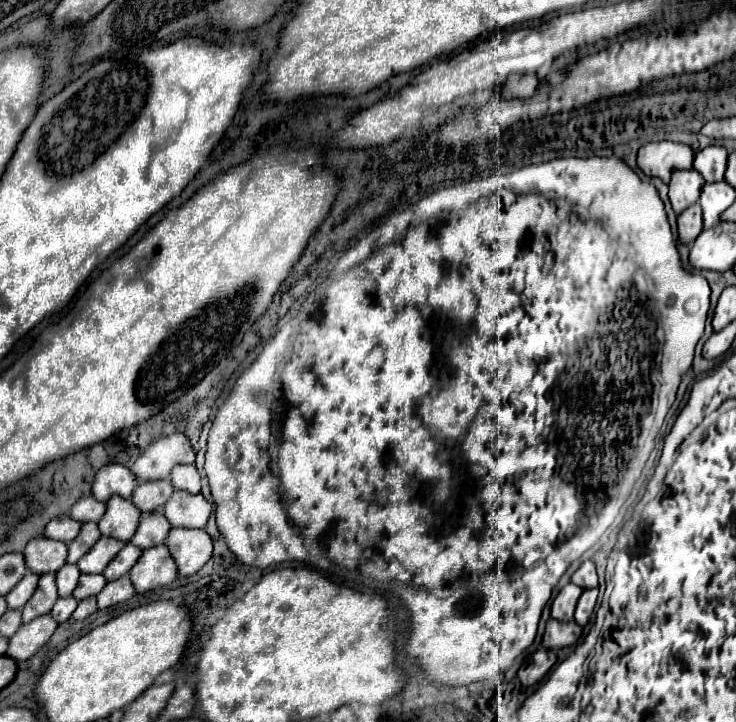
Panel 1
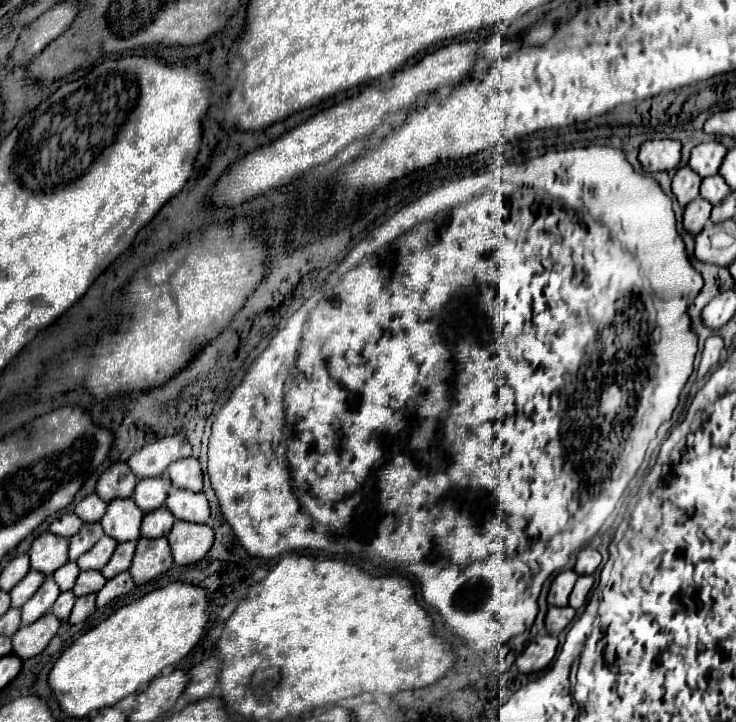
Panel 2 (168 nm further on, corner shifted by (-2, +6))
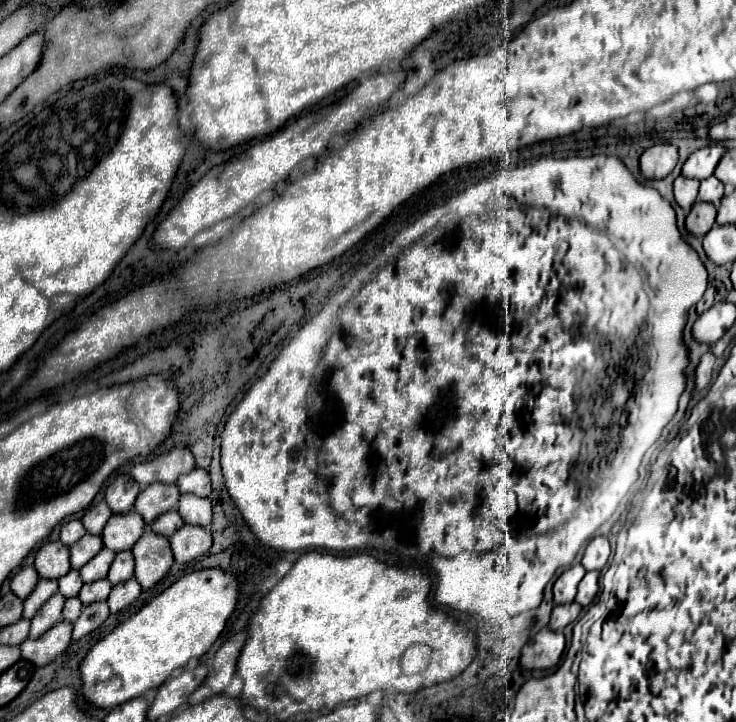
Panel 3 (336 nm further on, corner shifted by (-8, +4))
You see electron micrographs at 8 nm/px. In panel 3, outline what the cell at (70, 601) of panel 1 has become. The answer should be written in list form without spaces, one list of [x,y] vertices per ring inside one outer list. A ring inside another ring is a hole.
[[[68,598],[66,604],[64,604],[64,612],[62,612],[66,622],[76,622],[76,618],[78,618],[80,612],[82,612],[82,604],[80,604],[80,600],[78,600],[78,612],[74,612],[74,606],[76,606],[76,604],[74,604],[74,598]]]

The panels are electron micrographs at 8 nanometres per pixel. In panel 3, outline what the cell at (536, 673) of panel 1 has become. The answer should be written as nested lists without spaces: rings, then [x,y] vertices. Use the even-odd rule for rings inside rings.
[[[544,628],[536,636],[532,636],[528,644],[522,648],[520,666],[528,670],[546,670],[560,662],[562,652],[564,652],[564,634]]]

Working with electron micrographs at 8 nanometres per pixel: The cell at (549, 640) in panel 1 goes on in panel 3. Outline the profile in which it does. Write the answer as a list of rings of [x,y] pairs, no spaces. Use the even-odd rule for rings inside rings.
[[[572,602],[572,604],[564,604],[564,606],[554,606],[552,610],[552,618],[550,618],[550,628],[552,630],[564,630],[570,622],[574,622],[580,616],[582,606]]]

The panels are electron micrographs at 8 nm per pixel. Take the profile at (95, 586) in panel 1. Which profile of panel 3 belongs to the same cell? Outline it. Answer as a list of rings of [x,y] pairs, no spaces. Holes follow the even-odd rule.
[[[104,578],[104,580],[96,580],[96,582],[90,582],[90,584],[84,584],[78,598],[84,606],[92,604],[92,602],[98,602],[98,600],[106,600],[108,594],[110,594],[110,588],[112,584]]]

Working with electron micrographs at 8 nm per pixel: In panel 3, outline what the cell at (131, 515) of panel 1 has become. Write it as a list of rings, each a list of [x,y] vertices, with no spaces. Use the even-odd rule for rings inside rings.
[[[130,510],[128,514],[112,514],[102,532],[104,546],[114,552],[130,550],[140,540],[144,530],[146,522],[134,510]]]

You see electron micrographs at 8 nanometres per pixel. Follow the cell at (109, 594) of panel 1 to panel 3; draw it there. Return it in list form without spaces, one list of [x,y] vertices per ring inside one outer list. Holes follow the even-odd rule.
[[[130,578],[128,582],[120,582],[120,584],[112,586],[112,592],[106,602],[110,606],[110,612],[118,612],[118,610],[126,608],[138,596],[140,596],[140,584],[134,578]]]

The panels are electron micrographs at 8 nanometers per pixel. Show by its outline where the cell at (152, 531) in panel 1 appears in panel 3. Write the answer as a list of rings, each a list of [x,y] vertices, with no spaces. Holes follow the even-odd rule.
[[[170,510],[170,512],[162,514],[160,518],[156,518],[156,522],[150,524],[152,532],[156,532],[160,536],[166,536],[166,538],[170,538],[176,530],[180,530],[180,526],[184,526],[184,522],[182,522],[182,518],[176,510]]]

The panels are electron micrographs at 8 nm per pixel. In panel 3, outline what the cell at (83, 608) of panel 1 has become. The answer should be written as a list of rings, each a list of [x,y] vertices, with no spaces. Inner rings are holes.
[[[92,602],[92,606],[84,606],[80,618],[74,622],[72,638],[78,640],[84,634],[96,630],[108,618],[108,604],[106,602]]]

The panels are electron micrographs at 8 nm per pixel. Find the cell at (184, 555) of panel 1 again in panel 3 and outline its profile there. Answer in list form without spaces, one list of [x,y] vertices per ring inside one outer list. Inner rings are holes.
[[[184,524],[170,538],[170,546],[172,546],[172,552],[174,552],[174,560],[178,564],[186,564],[186,562],[192,562],[192,560],[204,556],[210,550],[212,534],[210,534],[208,528]]]

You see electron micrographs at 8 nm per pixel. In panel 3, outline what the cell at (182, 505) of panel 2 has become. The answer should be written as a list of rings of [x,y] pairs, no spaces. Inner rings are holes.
[[[182,494],[178,512],[186,524],[208,528],[212,522],[212,504],[208,498],[200,498],[194,494]]]

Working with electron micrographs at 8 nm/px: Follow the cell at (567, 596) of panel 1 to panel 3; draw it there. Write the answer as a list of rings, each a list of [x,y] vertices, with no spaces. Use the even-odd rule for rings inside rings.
[[[574,564],[566,572],[562,572],[558,576],[558,580],[554,582],[554,604],[574,602],[576,588],[578,588],[584,574],[586,574],[586,570],[582,568],[582,564]]]

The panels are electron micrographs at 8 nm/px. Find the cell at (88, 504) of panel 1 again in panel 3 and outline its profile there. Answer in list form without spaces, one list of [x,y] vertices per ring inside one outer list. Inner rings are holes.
[[[102,500],[86,510],[86,514],[82,516],[82,524],[90,534],[102,534],[110,516],[112,516],[112,510],[108,510],[108,504]]]

